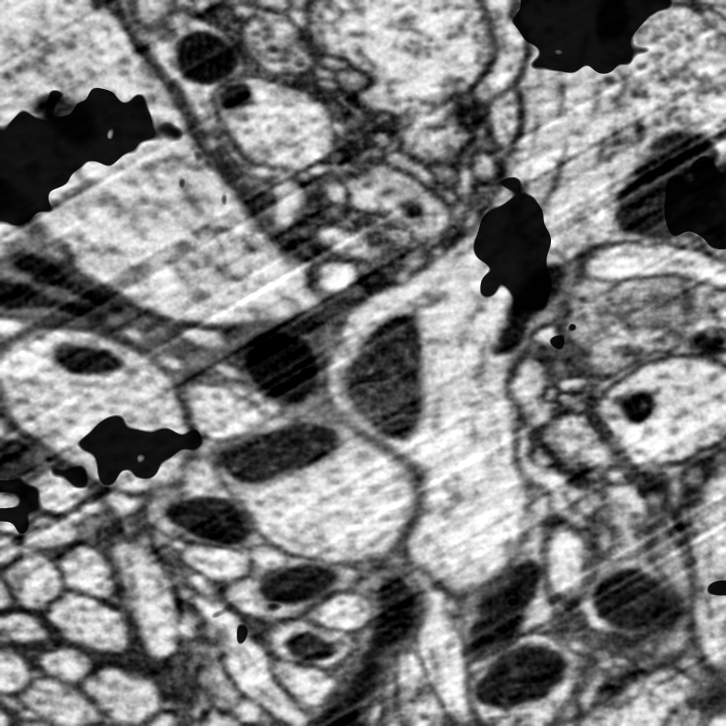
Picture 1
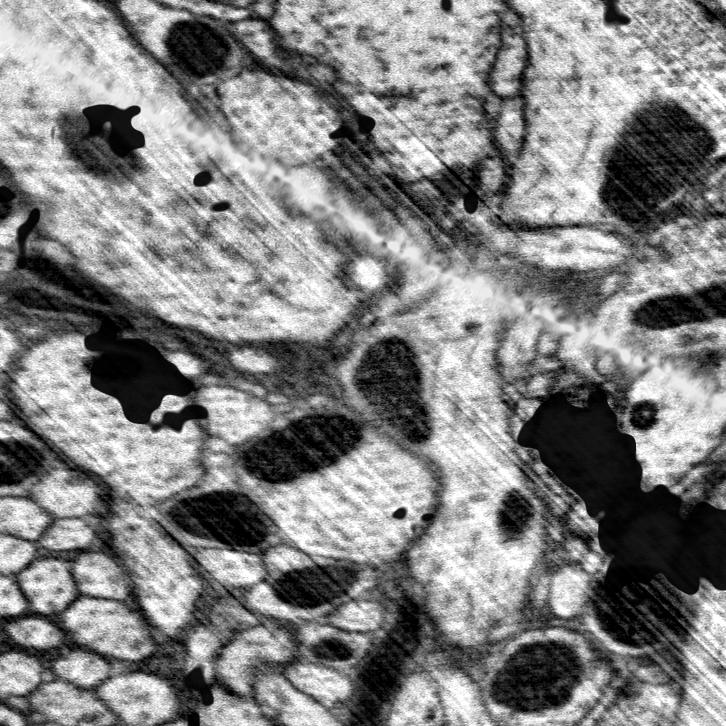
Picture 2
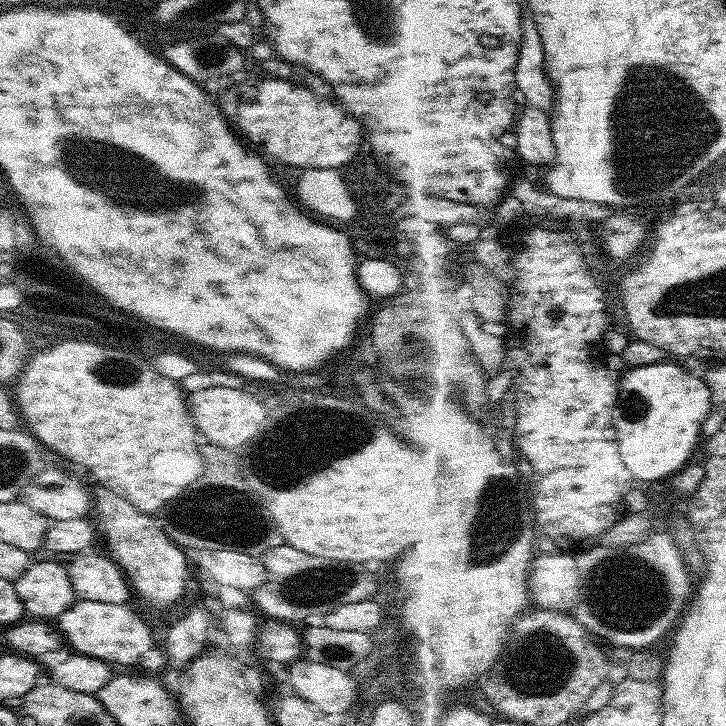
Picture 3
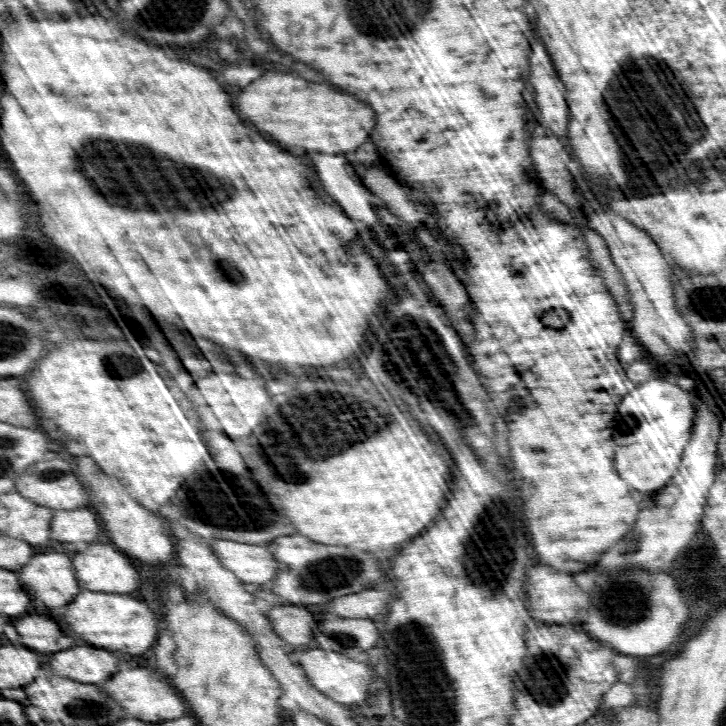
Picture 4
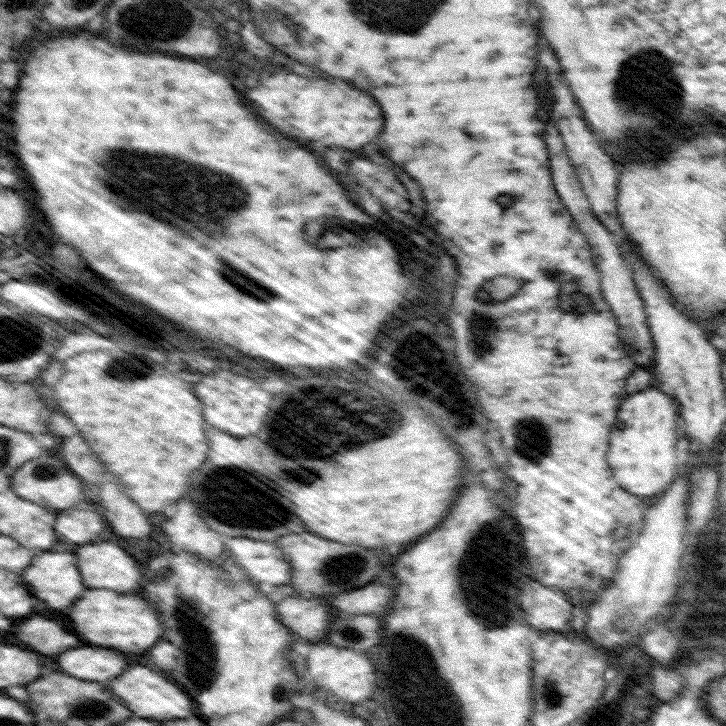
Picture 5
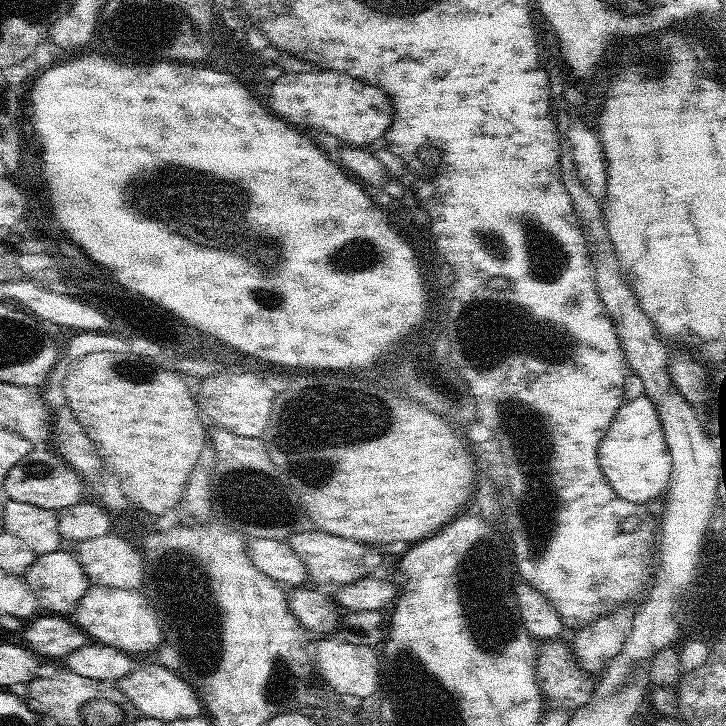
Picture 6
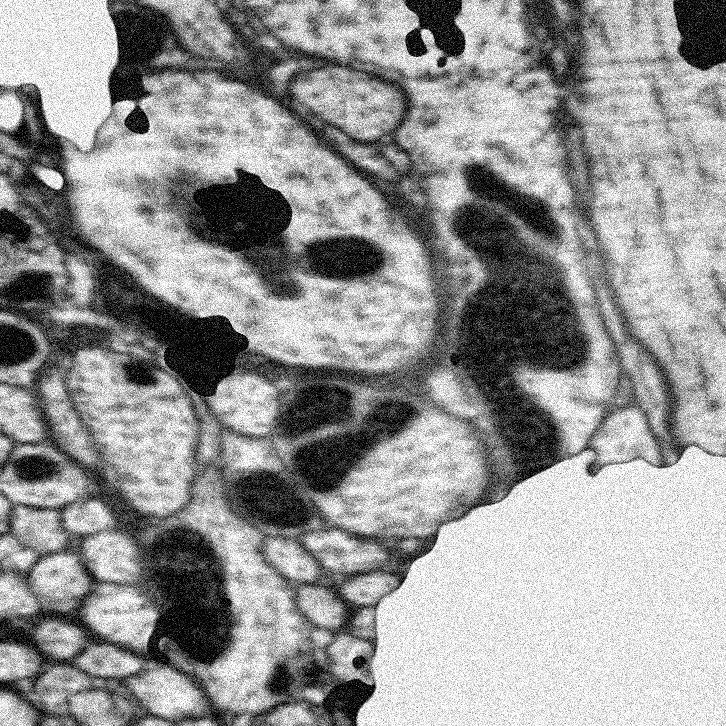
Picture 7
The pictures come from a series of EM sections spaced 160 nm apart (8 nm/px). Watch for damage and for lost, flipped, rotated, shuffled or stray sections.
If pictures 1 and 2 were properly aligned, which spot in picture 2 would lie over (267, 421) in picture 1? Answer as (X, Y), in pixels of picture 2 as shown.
(276, 425)

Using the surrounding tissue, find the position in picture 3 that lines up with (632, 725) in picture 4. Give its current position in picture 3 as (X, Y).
(632, 717)

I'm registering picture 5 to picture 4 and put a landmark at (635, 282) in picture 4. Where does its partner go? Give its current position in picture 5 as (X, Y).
(635, 282)

